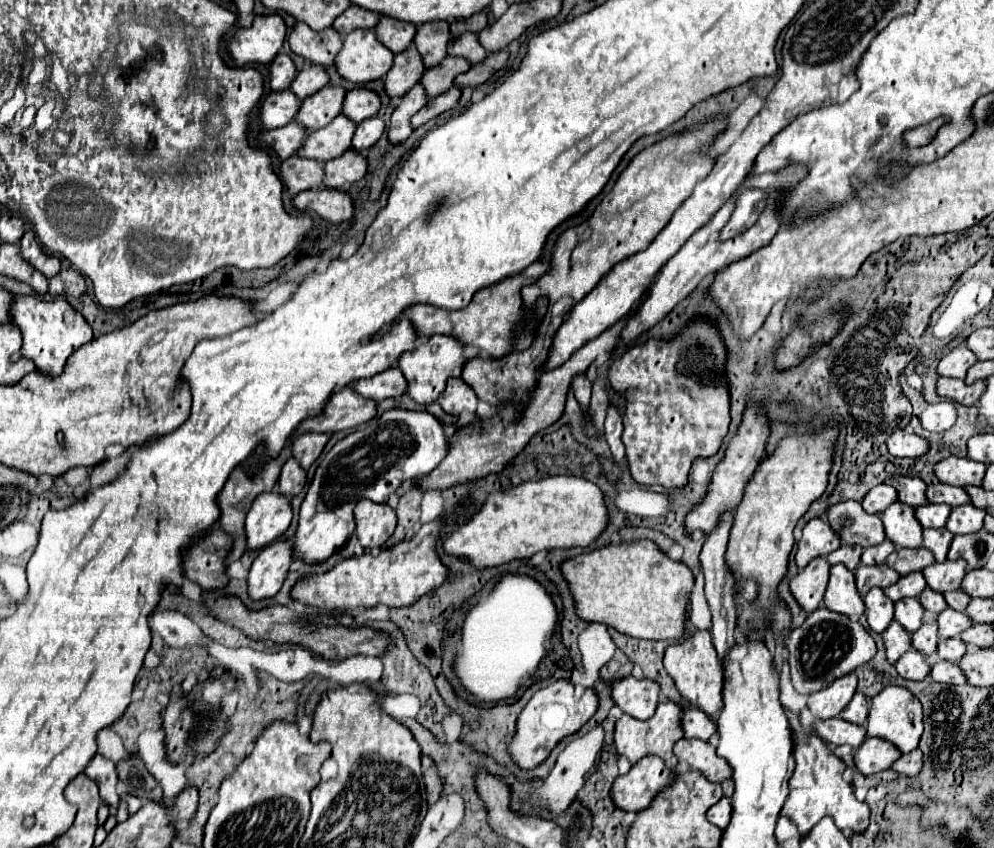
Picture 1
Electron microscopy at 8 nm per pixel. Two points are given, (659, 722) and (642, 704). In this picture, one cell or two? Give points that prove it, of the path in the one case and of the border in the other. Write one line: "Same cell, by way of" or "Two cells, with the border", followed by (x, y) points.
Two cells, with the border (624, 714), (629, 715), (631, 718), (640, 721), (650, 719), (650, 717), (654, 715), (660, 699)

